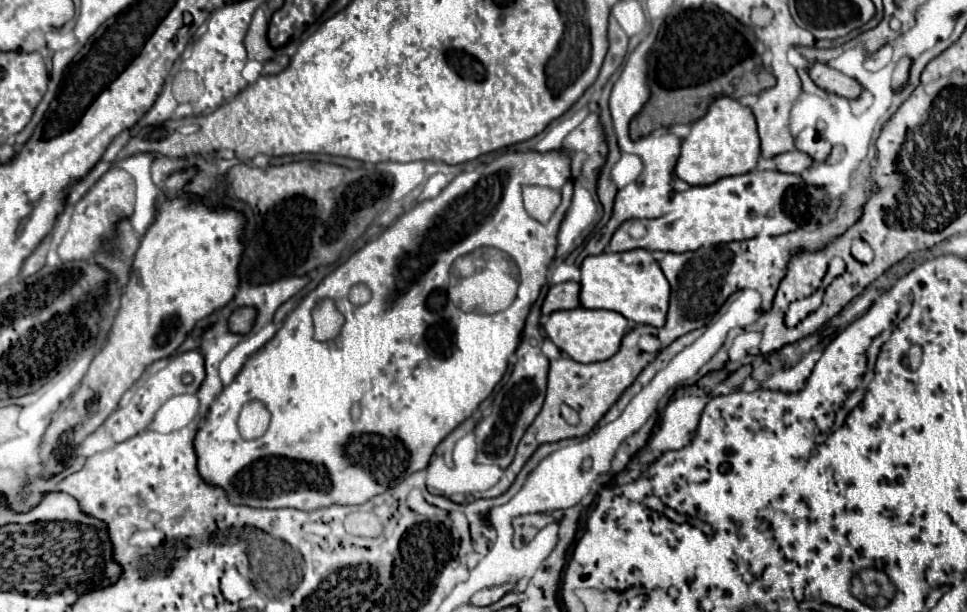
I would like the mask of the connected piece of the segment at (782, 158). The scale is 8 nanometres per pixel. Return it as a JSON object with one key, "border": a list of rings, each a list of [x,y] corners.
{"border":[[[788,151],[778,157],[774,157],[776,169],[782,173],[804,173],[806,169],[812,167],[812,157],[802,153],[802,151]]]}

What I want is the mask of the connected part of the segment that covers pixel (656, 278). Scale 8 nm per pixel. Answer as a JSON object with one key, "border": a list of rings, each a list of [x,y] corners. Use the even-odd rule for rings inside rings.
{"border":[[[632,249],[624,253],[600,253],[586,257],[582,263],[582,281],[580,281],[580,303],[586,309],[610,309],[622,313],[628,321],[644,323],[652,327],[664,327],[668,301],[670,301],[670,283],[664,277],[660,265],[646,249]]]}

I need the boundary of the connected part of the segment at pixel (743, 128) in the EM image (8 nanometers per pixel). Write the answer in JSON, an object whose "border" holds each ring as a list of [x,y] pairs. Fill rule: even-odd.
{"border":[[[718,97],[710,105],[708,113],[692,125],[692,133],[690,130],[691,124],[680,124],[669,128],[669,132],[684,138],[682,153],[676,165],[678,179],[690,185],[712,185],[722,177],[750,173],[756,169],[760,157],[760,139],[754,123],[754,113],[750,111],[750,107],[730,97]]]}

